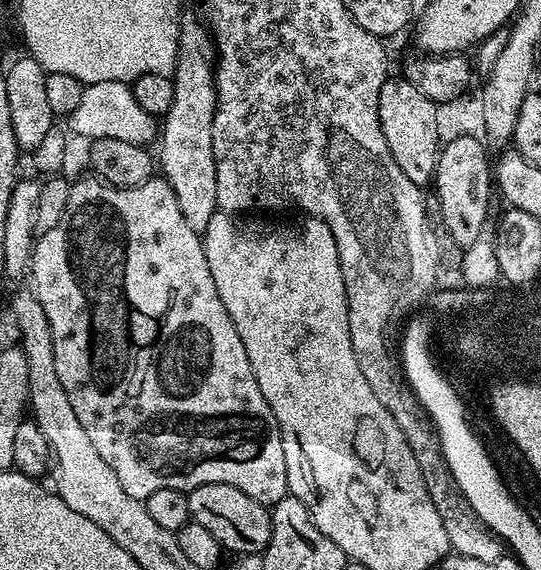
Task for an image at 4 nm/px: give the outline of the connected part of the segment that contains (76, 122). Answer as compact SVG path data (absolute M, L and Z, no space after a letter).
M104 81L85 85L80 94L80 103L68 118L69 131L75 137L82 137L87 142L96 138L121 138L143 146L149 145L150 139L160 132L155 117L148 114L136 102L133 87L124 81Z

